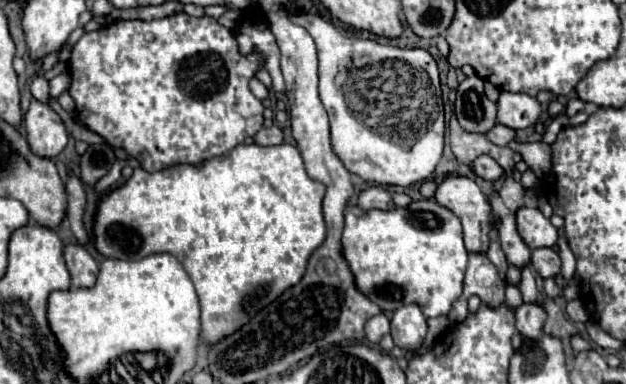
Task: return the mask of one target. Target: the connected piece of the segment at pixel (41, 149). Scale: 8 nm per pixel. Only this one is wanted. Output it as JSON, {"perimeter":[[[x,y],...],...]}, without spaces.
{"perimeter":[[[35,98],[25,114],[25,130],[31,152],[41,158],[55,158],[67,146],[69,134],[61,116]]]}

